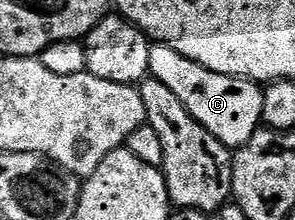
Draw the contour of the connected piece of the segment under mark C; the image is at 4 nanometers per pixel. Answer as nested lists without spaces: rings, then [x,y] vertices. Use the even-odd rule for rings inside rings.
[[[166,43],[150,46],[149,75],[163,81],[163,85],[167,85],[167,89],[171,89],[171,93],[175,93],[179,101],[183,101],[183,109],[187,109],[187,113],[191,113],[191,117],[195,117],[195,121],[199,121],[199,125],[203,125],[203,129],[207,129],[207,133],[211,133],[225,147],[230,149],[242,147],[247,141],[251,141],[253,134],[262,126],[263,90],[251,79],[215,73],[183,57],[183,53],[175,53],[175,49],[171,49]]]

